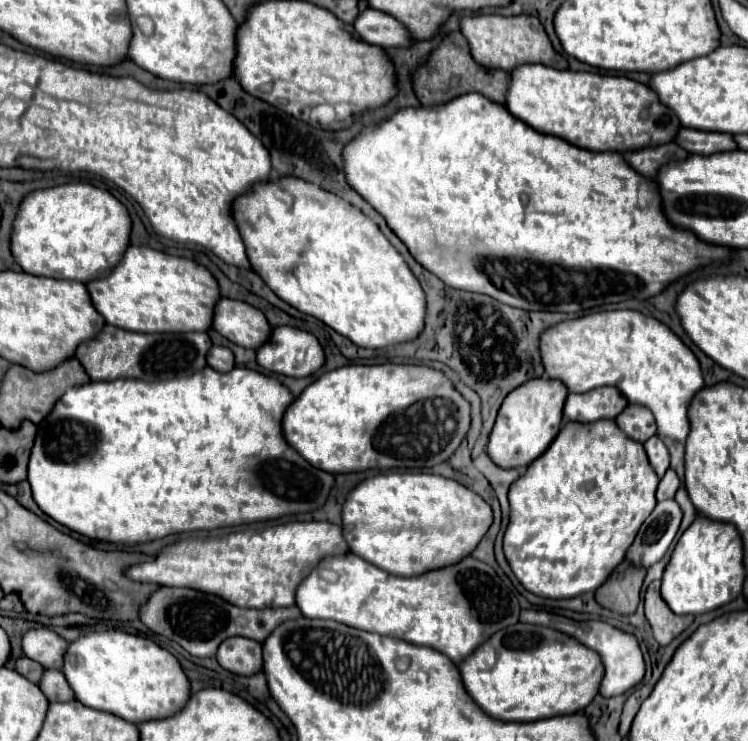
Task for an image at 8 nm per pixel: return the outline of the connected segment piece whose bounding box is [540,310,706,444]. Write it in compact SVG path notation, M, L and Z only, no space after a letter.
M634 310L599 311L548 328L542 334L540 350L548 378L560 380L568 388L568 392L582 394L600 386L616 386L630 404L646 406L654 414L658 426L656 436L686 444L690 432L688 404L692 402L692 396L696 396L696 392L704 390L706 384L696 356L666 324Z

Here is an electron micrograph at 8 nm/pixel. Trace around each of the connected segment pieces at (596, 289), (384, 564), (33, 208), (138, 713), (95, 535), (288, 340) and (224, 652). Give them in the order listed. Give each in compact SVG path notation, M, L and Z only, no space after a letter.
M480 94L456 96L452 104L440 104L440 108L398 108L394 114L384 118L378 124L364 126L364 130L344 146L344 176L348 186L356 190L378 214L384 216L386 224L392 228L396 236L408 246L410 254L418 264L428 268L428 272L436 274L444 284L468 292L488 294L502 304L522 310L548 310L548 312L568 312L578 314L592 308L600 308L604 304L616 304L630 298L646 300L662 292L678 276L692 272L702 264L718 264L730 258L730 248L710 246L702 240L696 240L692 232L684 232L680 228L672 228L662 216L660 194L652 180L640 176L632 170L624 158L616 152L590 152L584 148L576 148L562 138L540 134L532 130L526 122L514 118L502 104L490 102Z
M436 474L370 476L346 494L342 506L342 536L350 552L398 576L416 576L462 560L476 548L490 524L492 510L480 496Z
M60 184L52 188L42 188L26 194L18 206L12 222L10 250L24 272L48 278L70 278L78 282L88 282L106 276L122 258L130 240L130 216L128 210L108 192L107 189L92 184Z
M122 630L88 632L70 642L64 652L62 672L78 702L134 724L172 716L190 696L188 678L168 650Z
M210 366L202 368L200 372L194 372L192 376L172 378L172 380L136 380L136 378L118 378L112 382L86 382L80 386L68 388L62 398L54 404L52 412L40 422L38 434L34 440L34 448L28 462L28 482L32 486L34 502L40 506L44 514L54 518L58 524L88 536L92 540L104 540L112 544L140 544L150 542L156 538L164 538L168 534L178 532L192 532L192 530L214 530L222 526L236 526L236 524L248 524L258 520L270 520L280 518L284 514L298 514L298 512L310 512L320 508L334 484L334 476L310 466L294 448L290 448L282 436L282 414L286 406L292 402L292 394L286 386L282 386L276 378L264 376L256 370L248 368L232 368L228 374L220 374L212 370Z
M276 326L270 338L256 348L256 362L274 374L304 378L324 364L324 352L312 334L292 326Z
M242 636L228 638L220 644L216 660L228 672L252 676L262 670L262 644Z

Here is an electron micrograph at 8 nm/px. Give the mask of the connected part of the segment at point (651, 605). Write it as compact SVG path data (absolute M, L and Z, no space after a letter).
M652 582L646 590L646 618L652 628L654 640L660 646L668 646L678 634L682 634L694 620L694 616L676 616L664 604L660 596L660 582Z

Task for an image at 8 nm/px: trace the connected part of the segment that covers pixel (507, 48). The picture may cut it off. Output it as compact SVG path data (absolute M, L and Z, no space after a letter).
M482 14L482 16L464 16L460 18L460 32L466 36L472 58L478 64L488 68L512 70L520 64L544 64L554 68L568 68L568 62L554 52L540 20L530 14L520 16L500 16L500 14Z

